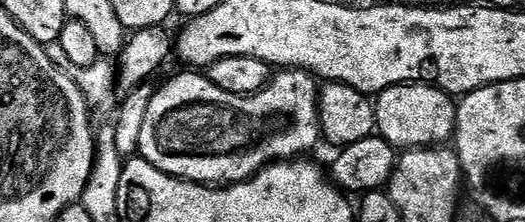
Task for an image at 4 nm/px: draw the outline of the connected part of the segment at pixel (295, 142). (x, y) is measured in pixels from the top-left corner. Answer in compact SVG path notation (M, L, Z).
M282 69L271 76L270 82L266 84L259 93L253 93L247 97L232 95L228 91L220 91L216 83L210 81L209 76L200 74L198 71L186 71L190 73L178 73L171 81L166 81L158 90L150 93L150 102L144 111L144 127L140 127L140 143L138 153L146 162L160 173L167 173L177 177L180 181L195 181L197 185L212 185L221 187L224 185L234 185L238 181L246 181L250 177L255 177L258 170L265 169L267 165L274 164L275 161L288 161L301 158L309 149L314 149L320 145L322 128L318 122L318 90L319 82L313 73L306 72L305 69Z

